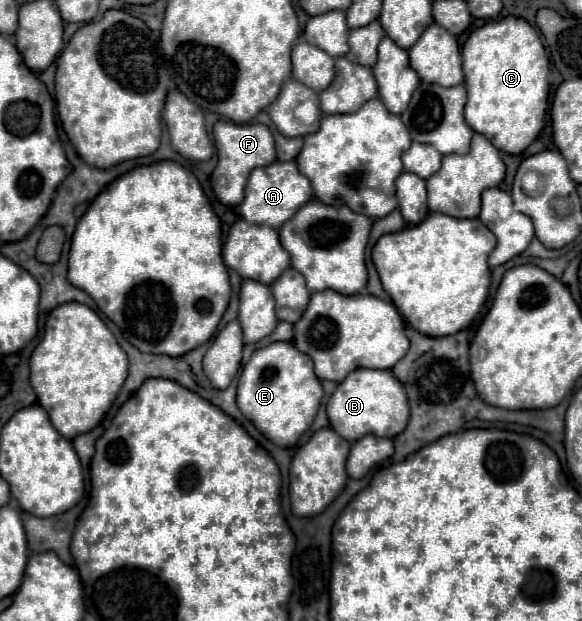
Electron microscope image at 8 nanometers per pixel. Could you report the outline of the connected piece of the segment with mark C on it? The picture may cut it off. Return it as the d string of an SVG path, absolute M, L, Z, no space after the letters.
M507 16L503 20L493 20L481 28L477 28L463 46L463 72L465 72L465 88L467 88L467 104L465 104L465 120L467 124L483 134L485 138L495 138L491 144L505 154L521 154L543 130L545 114L549 106L549 60L543 48L543 42L537 30L523 18Z

